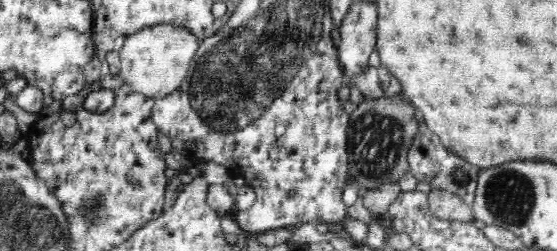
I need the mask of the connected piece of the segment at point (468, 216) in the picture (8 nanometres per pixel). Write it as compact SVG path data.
M432 187L427 194L427 200L431 214L439 220L464 223L474 221L472 207L467 206L456 193L452 193L447 188Z

